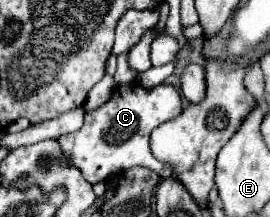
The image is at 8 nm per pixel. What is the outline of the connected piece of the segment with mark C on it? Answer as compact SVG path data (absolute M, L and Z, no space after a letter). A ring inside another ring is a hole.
M120 84L116 88L116 92L110 96L108 102L104 102L102 106L98 106L96 110L90 110L84 114L84 126L76 132L70 132L70 134L64 134L58 138L58 144L60 144L60 150L62 150L62 156L72 162L72 166L76 166L82 176L86 180L100 180L100 182L108 182L108 178L112 180L114 176L118 174L124 174L128 168L132 166L144 166L144 168L150 168L152 172L156 172L160 178L168 178L172 176L170 168L162 162L158 162L152 152L150 152L150 132L168 122L168 120L174 120L182 114L182 96L180 92L174 88L174 86L168 86L168 84L158 84L154 88L144 88L140 84Z

